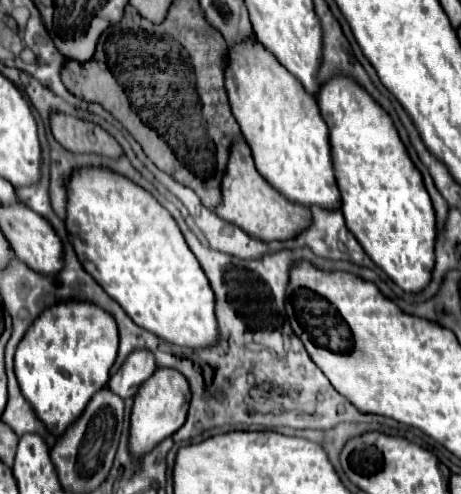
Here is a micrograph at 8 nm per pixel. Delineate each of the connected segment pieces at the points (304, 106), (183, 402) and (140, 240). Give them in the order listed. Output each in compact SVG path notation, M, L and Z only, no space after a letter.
M245 42L229 52L225 88L233 116L263 178L293 204L341 210L327 124L321 118L317 102L305 92L301 82L281 68L277 58L259 42Z
M157 368L153 378L141 386L135 396L135 404L131 410L131 428L129 428L129 450L137 464L143 462L143 456L149 454L159 442L173 436L187 418L187 398L191 398L189 384L183 374L171 368Z
M87 168L75 172L69 180L69 206L67 206L67 232L69 240L85 266L85 270L101 284L101 288L121 304L131 320L163 338L185 348L209 348L219 338L215 318L215 294L209 286L205 272L189 250L175 218L141 186L111 170Z

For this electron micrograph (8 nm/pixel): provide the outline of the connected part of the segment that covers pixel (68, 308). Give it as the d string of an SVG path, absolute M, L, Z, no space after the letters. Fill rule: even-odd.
M65 302L53 308L47 308L37 322L29 328L25 338L19 342L15 352L15 376L21 388L21 394L31 404L35 416L45 424L45 428L59 438L65 430L77 422L77 418L85 412L85 406L101 388L109 382L109 368L113 366L119 350L117 324L111 314L99 310L93 304L85 302Z

